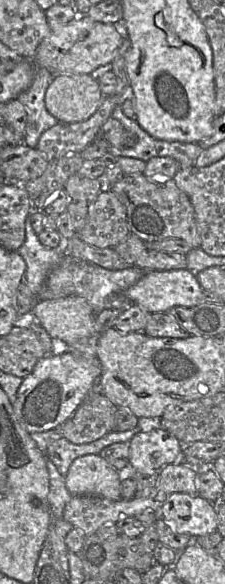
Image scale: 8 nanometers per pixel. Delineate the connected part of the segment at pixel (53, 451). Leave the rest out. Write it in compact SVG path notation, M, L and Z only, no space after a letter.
M139 420L139 425L127 431L111 431L102 438L85 444L74 444L65 438L53 440L46 451L46 456L55 464L58 471L65 477L72 462L84 455L99 454L100 451L114 443L126 443L141 429L150 423Z

